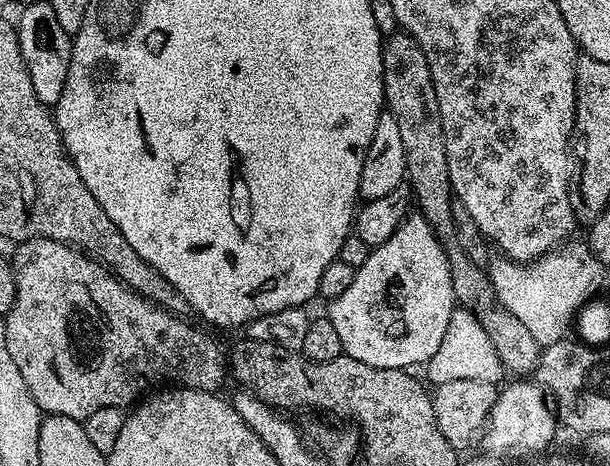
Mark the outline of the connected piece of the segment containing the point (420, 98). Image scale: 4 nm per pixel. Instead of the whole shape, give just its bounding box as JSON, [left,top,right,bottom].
[381,31,542,377]

